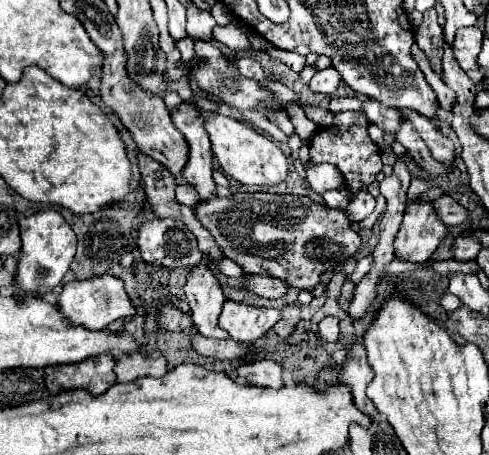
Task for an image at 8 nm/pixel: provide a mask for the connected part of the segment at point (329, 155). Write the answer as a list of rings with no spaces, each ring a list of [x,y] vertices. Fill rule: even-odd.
[[[339,112],[335,116],[333,128],[319,128],[315,138],[309,144],[311,162],[313,164],[321,164],[321,162],[333,164],[343,174],[345,186],[351,192],[351,196],[355,196],[361,188],[367,188],[383,168],[381,150],[369,138],[367,126],[369,126],[369,122],[363,112]]]

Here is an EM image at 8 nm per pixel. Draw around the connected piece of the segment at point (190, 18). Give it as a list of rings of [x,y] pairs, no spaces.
[[[189,2],[187,8],[187,34],[191,38],[199,38],[199,40],[213,40],[211,30],[215,26],[215,18],[209,12],[201,12],[199,8],[195,8]]]

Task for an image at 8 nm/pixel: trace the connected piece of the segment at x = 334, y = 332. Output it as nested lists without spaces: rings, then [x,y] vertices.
[[[329,316],[329,318],[321,320],[319,334],[321,334],[321,338],[325,342],[337,342],[337,336],[339,336],[339,318]]]

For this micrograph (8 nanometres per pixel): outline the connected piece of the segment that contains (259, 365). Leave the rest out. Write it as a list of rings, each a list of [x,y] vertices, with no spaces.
[[[259,360],[259,362],[249,362],[239,366],[237,374],[241,380],[253,386],[263,386],[263,388],[283,388],[283,378],[281,378],[283,368],[273,362],[273,360]]]

